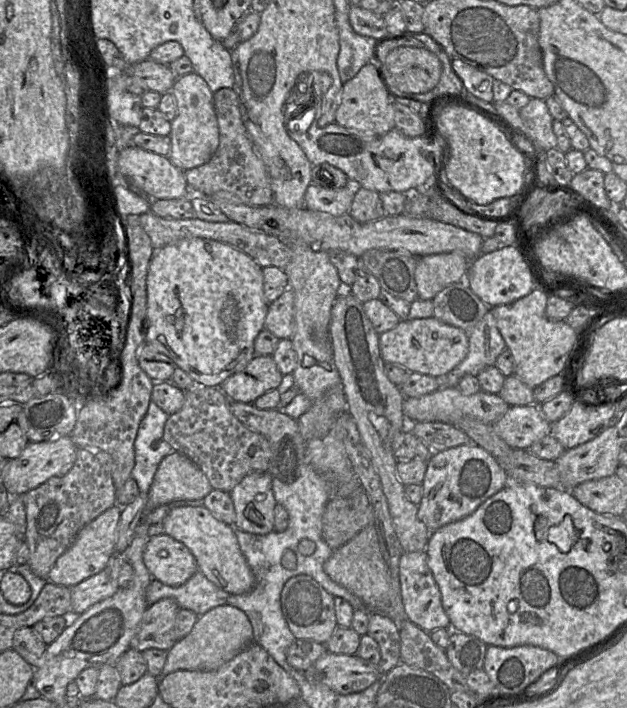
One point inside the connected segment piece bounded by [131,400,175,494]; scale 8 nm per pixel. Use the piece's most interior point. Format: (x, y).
(150, 448)

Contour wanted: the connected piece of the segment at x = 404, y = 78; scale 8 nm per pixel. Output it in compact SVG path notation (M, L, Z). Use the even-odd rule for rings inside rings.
M410 46L391 50L386 57L386 67L395 87L413 94L434 89L442 73L442 64L433 52Z

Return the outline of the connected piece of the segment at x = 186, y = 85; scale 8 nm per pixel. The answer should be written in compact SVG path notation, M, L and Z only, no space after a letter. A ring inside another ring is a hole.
M194 71L178 77L172 86L171 92L177 102L177 114L171 121L169 134L171 149L168 158L175 167L181 171L187 171L207 163L218 148L219 127L214 107L214 93L210 90L206 81Z

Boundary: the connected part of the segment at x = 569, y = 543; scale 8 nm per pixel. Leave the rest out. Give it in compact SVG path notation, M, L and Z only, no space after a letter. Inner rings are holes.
M565 516L559 525L552 527L548 527L544 517L539 517L535 522L535 535L539 541L553 543L562 553L568 553L578 539L571 516Z

